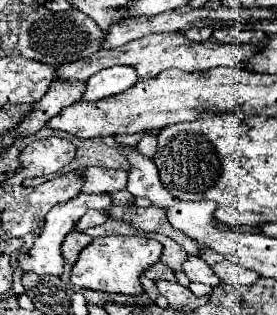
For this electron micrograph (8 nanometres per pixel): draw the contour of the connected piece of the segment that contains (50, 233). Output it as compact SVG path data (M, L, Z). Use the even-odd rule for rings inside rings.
M79 193L79 197L75 197L73 201L67 201L65 205L55 205L51 209L51 213L45 217L45 225L43 225L43 231L41 235L35 239L33 247L29 253L19 253L17 261L19 261L19 267L23 273L39 273L39 275L63 275L65 271L65 257L61 255L61 243L63 239L75 231L75 225L77 221L89 211L89 209L105 209L105 207L111 207L111 197L109 195L85 195L85 193Z

